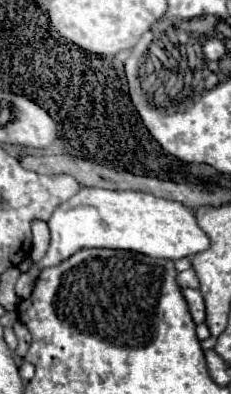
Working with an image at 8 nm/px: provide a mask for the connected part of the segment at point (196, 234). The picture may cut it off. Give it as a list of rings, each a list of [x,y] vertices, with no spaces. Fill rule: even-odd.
[[[82,187],[72,199],[62,203],[48,221],[50,247],[38,269],[58,265],[84,247],[128,249],[158,259],[182,259],[210,247],[210,237],[198,227],[196,213],[180,201],[168,201],[142,191],[110,191]]]

